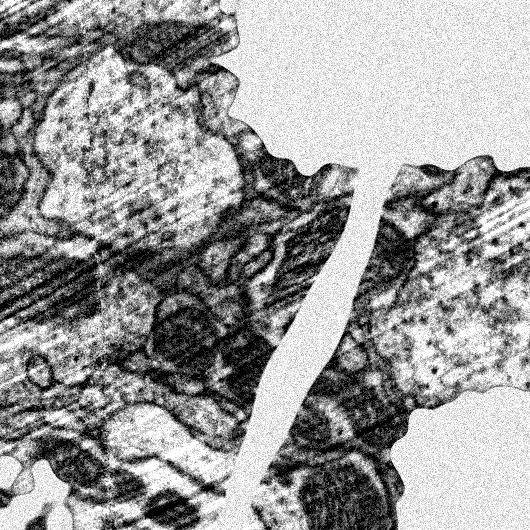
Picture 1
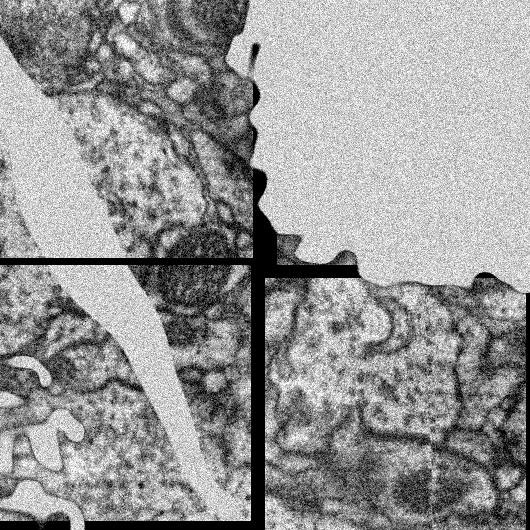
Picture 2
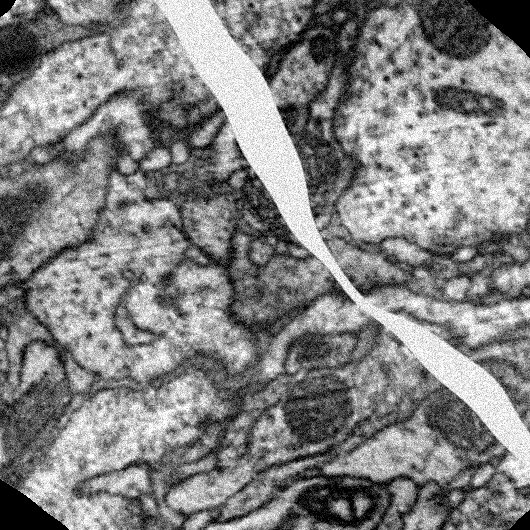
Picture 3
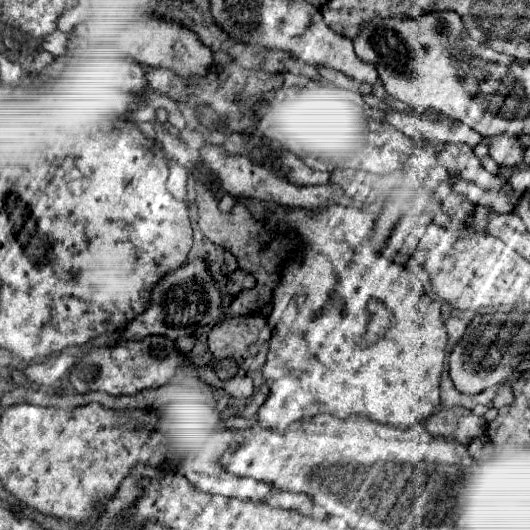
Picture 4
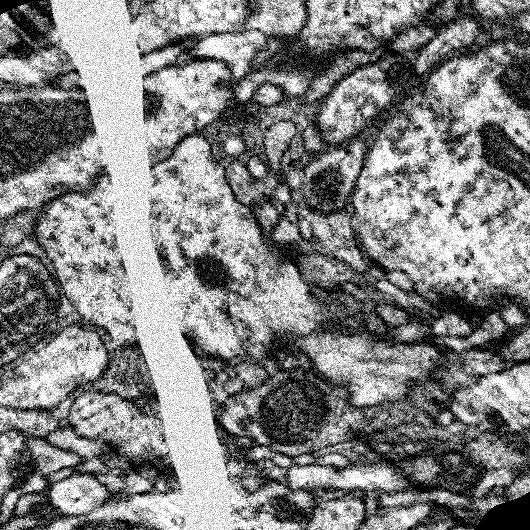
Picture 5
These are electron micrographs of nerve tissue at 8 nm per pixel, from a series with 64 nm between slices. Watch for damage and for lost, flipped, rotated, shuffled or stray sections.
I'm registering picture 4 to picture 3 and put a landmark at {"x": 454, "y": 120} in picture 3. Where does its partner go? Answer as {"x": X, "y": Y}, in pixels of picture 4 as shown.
{"x": 47, "y": 222}

